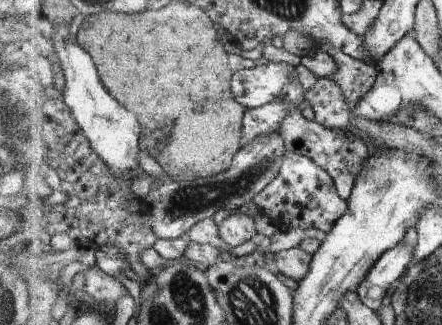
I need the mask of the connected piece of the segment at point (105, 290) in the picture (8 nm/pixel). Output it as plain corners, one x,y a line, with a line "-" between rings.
98,266
87,267
84,273
86,284
84,290
96,301
116,301
124,295
129,295
120,282
102,271

